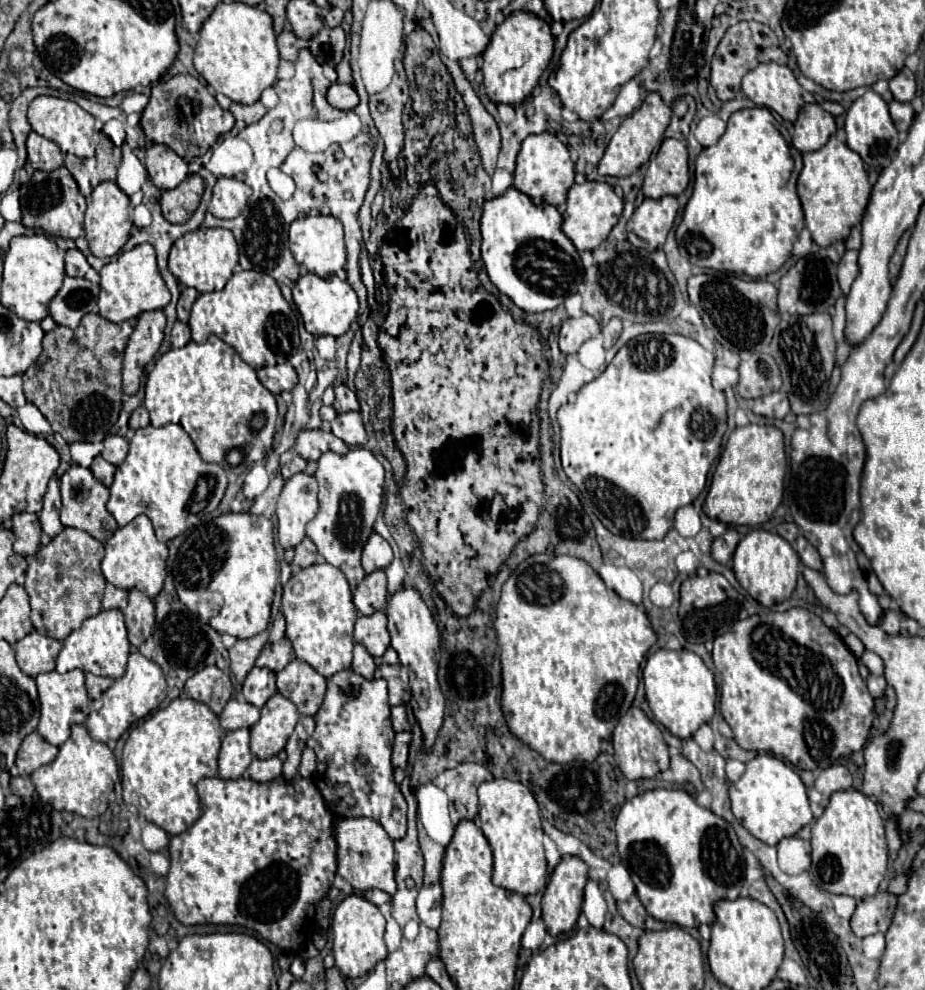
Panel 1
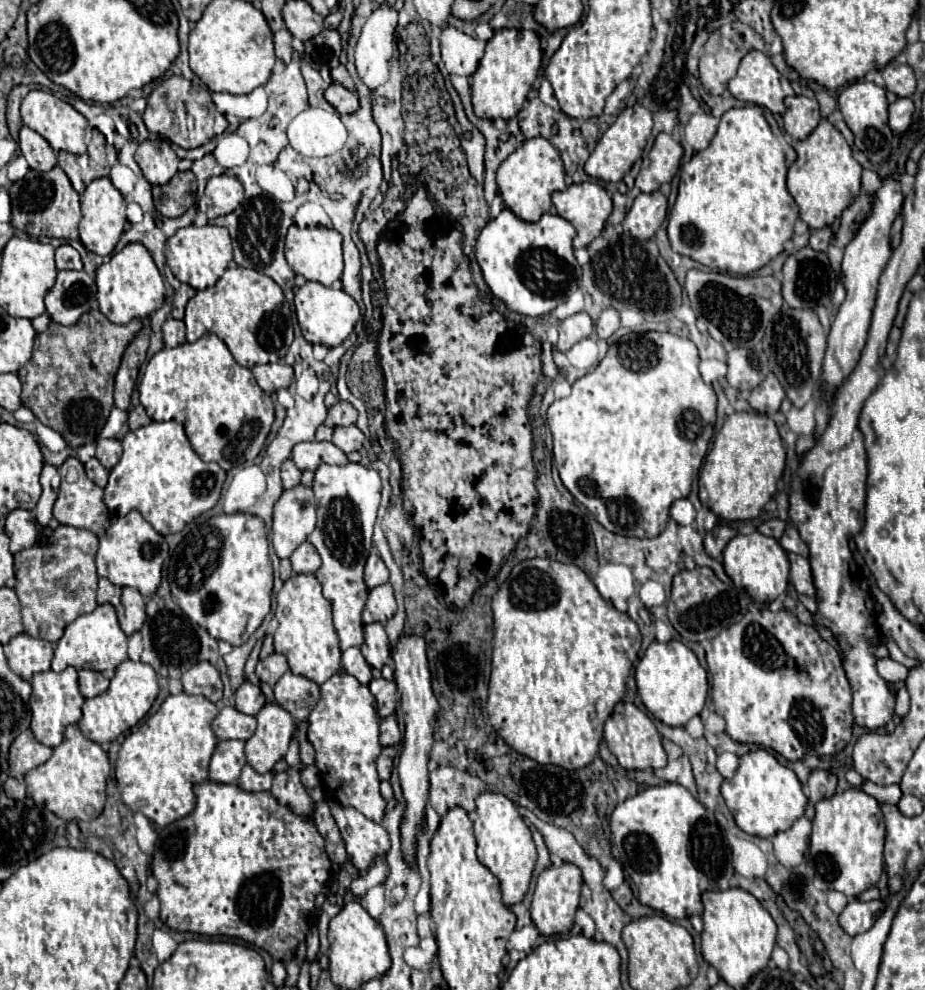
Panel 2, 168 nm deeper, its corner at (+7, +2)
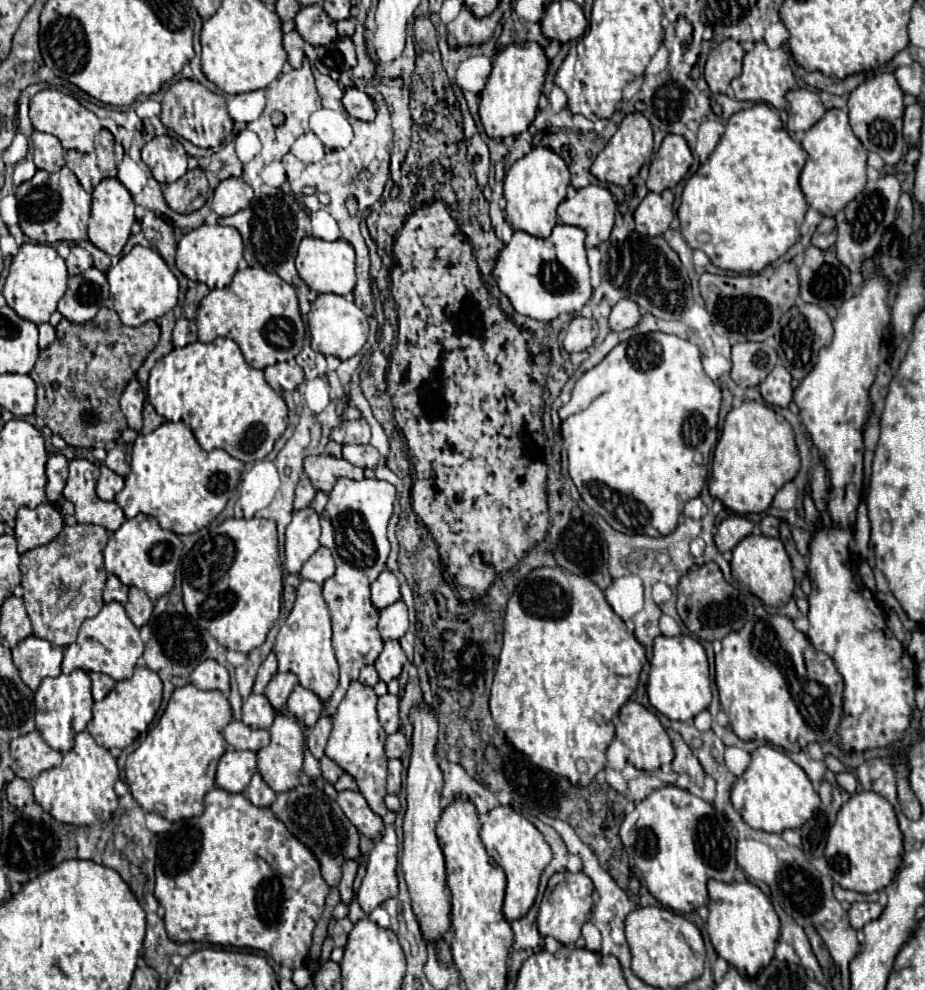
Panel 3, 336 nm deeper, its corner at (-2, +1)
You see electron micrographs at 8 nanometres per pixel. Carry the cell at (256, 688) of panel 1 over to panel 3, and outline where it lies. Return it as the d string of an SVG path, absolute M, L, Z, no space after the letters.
M251 694L243 702L243 722L251 728L267 730L275 718L275 710L263 694Z

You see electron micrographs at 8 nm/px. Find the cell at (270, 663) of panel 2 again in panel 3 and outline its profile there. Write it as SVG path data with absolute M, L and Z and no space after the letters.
M275 674L273 680L267 684L267 690L265 690L265 696L267 700L271 702L273 710L275 712L281 712L281 708L285 706L289 694L293 692L293 688L297 686L297 678L295 674Z

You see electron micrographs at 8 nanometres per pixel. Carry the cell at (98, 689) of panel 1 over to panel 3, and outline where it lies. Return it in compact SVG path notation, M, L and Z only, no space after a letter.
M91 672L89 676L93 680L93 700L95 702L103 700L115 688L115 680L111 676L107 676L107 674L95 674L95 672Z

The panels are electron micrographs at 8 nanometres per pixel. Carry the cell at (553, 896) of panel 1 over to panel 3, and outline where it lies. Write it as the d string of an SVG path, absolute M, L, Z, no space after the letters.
M559 872L553 874L549 880L549 886L545 890L545 896L539 906L537 916L537 928L541 936L551 936L561 944L575 944L581 936L581 926L587 922L591 908L593 908L593 886L591 880L583 872Z

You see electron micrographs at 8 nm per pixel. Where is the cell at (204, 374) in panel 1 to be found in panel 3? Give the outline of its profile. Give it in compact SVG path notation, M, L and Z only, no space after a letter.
M217 338L215 342L203 344L187 344L183 348L173 348L167 356L163 356L151 370L149 376L149 402L155 406L157 414L165 416L171 422L183 420L191 426L199 446L203 450L223 448L233 458L241 462L255 462L263 460L271 450L273 444L285 432L287 420L287 406L281 394L277 394L263 378L263 372L245 364L239 346L231 338Z

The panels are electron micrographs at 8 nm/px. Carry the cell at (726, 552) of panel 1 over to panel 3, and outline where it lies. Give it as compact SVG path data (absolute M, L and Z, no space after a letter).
M729 516L717 526L715 544L721 552L733 550L737 542L741 542L745 536L749 536L753 530L753 522L743 516Z

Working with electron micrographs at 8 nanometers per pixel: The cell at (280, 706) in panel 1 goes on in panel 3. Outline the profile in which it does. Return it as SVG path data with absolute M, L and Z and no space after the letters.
M283 714L275 716L275 722L269 728L269 732L271 732L271 744L257 752L257 768L259 768L259 774L263 776L265 784L273 792L289 792L299 786L299 774L303 772L305 736L303 736L301 726L293 718L283 716Z

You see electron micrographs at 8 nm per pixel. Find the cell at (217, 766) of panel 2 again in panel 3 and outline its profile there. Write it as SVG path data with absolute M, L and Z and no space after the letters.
M227 748L227 752L219 760L215 782L219 788L223 788L227 792L241 794L249 786L255 770L257 770L255 752Z

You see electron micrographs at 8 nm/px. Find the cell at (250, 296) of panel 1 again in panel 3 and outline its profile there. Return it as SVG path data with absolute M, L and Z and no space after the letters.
M263 268L239 270L229 286L211 290L199 303L196 325L198 341L213 342L217 336L231 338L239 344L245 362L257 370L297 356L305 340L305 324L295 288Z

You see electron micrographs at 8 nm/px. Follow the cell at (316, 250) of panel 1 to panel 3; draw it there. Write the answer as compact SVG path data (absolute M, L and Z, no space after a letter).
M303 238L297 252L297 270L303 282L321 294L339 294L347 296L355 288L355 252L349 242L343 242L343 238L335 242L325 242L319 238Z

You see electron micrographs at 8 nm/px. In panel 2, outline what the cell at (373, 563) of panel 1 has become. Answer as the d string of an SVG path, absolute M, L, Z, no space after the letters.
M376 551L370 553L366 567L364 567L364 581L366 585L372 589L374 585L382 585L388 581L388 569L384 565L384 561L380 559L380 555Z

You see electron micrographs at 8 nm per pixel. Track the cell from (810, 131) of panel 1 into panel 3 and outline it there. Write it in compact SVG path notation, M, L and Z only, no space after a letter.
M805 88L789 90L787 102L789 102L789 120L787 120L789 132L805 132L825 114L825 106L821 104L819 96Z

